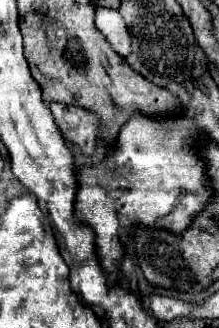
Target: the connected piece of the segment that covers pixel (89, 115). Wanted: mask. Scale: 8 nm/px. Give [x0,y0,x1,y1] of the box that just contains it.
[49,102,99,156]

